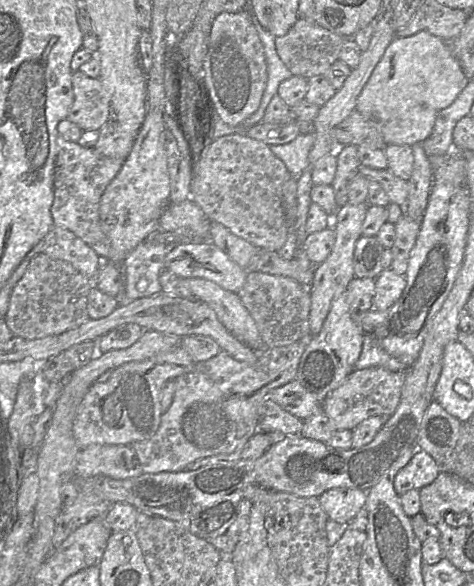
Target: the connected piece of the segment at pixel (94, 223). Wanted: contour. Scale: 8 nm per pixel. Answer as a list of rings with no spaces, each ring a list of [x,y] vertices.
[[[58,134],[57,155],[53,176],[53,202],[50,208],[55,226],[73,232],[91,247],[99,257],[108,258],[111,243],[102,231],[99,206],[101,195],[121,168],[124,160],[98,153],[93,147],[86,148],[77,142],[66,140]]]

